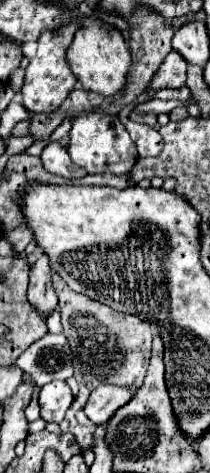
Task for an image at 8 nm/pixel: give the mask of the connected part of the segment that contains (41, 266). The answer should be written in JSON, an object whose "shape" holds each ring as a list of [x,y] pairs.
{"shape":[[[40,253],[38,261],[30,267],[30,285],[28,285],[28,301],[38,307],[40,313],[50,315],[58,303],[58,297],[52,287],[52,269],[48,255]]]}

